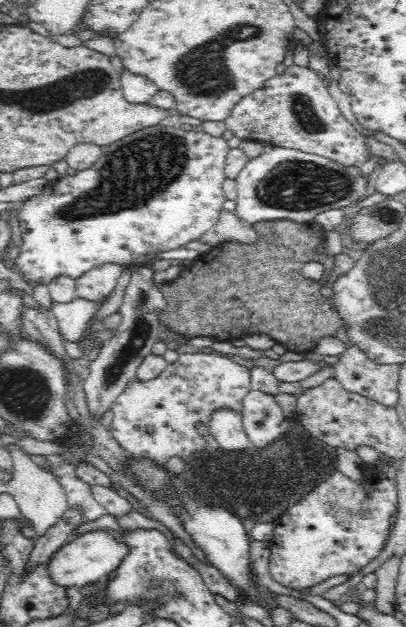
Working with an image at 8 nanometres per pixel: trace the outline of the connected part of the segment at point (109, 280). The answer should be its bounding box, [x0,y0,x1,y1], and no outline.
[75,263,122,305]

